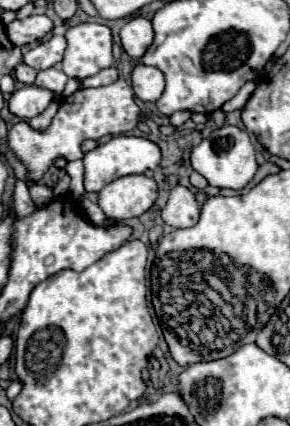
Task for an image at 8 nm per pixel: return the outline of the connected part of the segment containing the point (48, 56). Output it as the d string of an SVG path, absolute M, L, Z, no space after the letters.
M53 35L51 39L41 41L35 47L31 47L29 51L25 51L23 61L33 69L43 71L43 69L49 69L49 67L61 63L65 47L67 47L65 37L63 35Z

